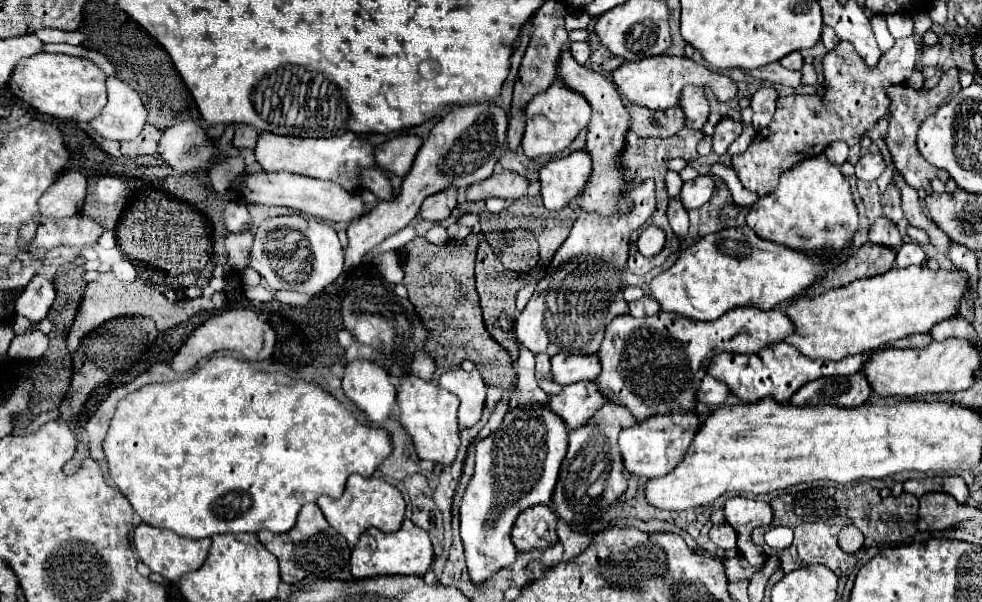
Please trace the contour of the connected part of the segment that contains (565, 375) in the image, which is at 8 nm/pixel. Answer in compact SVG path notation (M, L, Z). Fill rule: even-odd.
M552 356L552 380L558 384L574 384L580 380L596 380L600 374L600 358L592 356Z

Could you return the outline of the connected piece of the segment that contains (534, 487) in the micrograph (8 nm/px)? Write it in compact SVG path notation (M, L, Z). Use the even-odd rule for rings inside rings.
M544 404L510 408L500 428L476 442L474 474L460 502L460 536L474 584L484 584L492 574L516 560L516 548L510 540L512 524L526 508L552 500L566 448L568 426Z

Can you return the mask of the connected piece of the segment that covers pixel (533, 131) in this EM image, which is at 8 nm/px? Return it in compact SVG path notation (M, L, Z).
M556 80L550 84L546 92L534 96L526 106L526 130L522 138L522 152L528 158L538 158L544 154L550 156L560 154L572 144L572 140L580 134L580 130L588 126L588 122L590 122L588 102L580 94L568 90L560 80Z

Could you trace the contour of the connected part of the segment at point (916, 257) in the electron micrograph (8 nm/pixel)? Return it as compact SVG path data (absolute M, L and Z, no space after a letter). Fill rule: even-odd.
M914 242L902 244L902 246L898 248L896 266L898 266L898 268L906 268L906 266L912 266L912 264L922 264L924 258L926 258L926 254L924 254L924 250L922 250L918 244L914 244Z

